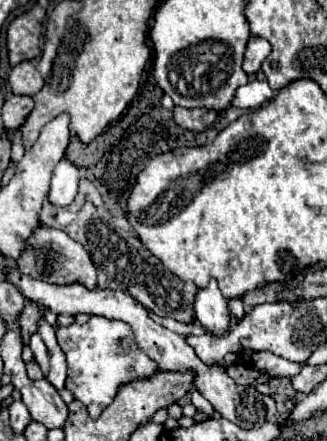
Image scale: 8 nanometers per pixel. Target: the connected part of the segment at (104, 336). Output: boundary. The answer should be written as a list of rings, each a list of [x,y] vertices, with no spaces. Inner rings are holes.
[[[90,316],[86,324],[74,322],[70,326],[58,327],[56,338],[68,362],[66,388],[88,408],[90,418],[98,418],[102,414],[102,410],[114,400],[120,384],[158,372],[154,360],[150,360],[144,352],[138,352],[132,338],[132,328],[124,322]]]

